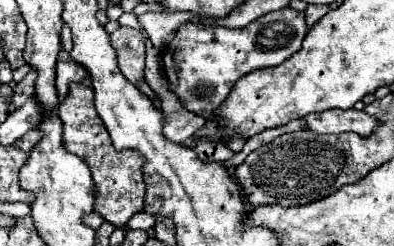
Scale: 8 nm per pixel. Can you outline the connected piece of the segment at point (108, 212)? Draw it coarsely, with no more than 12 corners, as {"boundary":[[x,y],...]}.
{"boundary":[[70,83],[64,147],[92,171],[94,211],[124,229],[142,211],[144,157],[116,151],[94,91]]}

